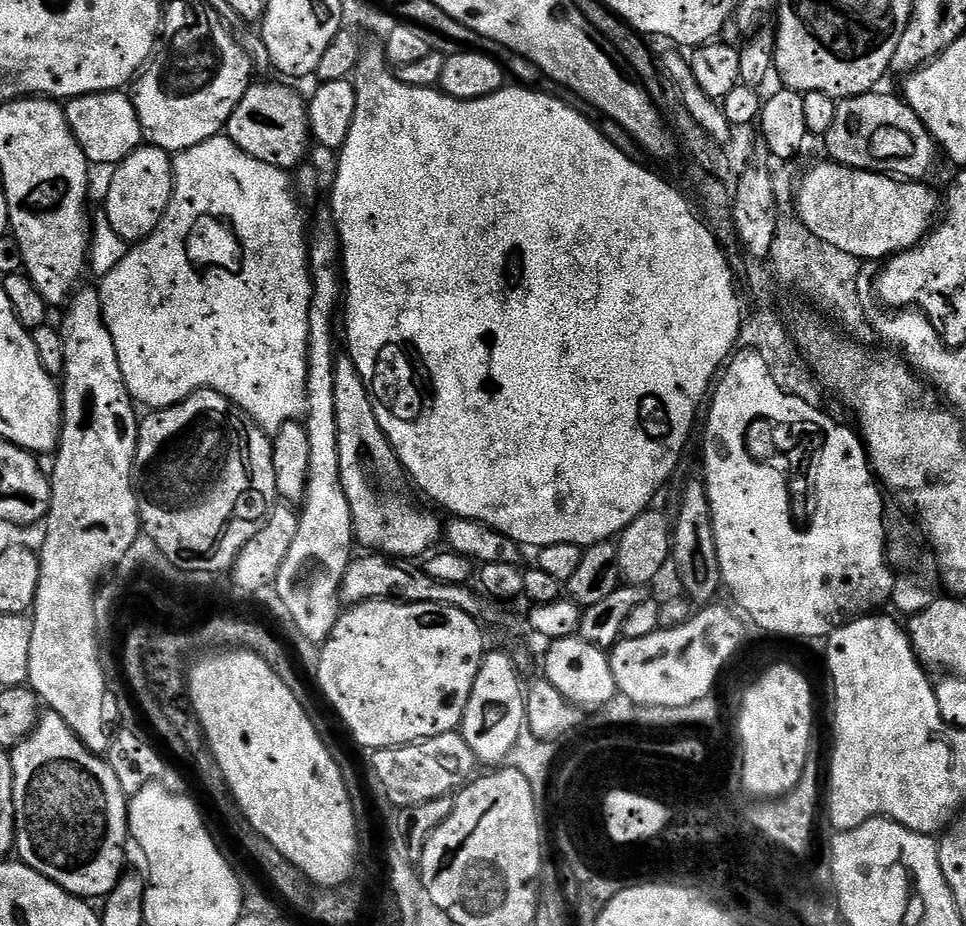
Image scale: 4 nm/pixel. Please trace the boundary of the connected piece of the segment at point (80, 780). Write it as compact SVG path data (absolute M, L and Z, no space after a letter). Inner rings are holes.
M51 710L36 721L36 728L22 743L11 749L14 766L14 810L16 811L15 855L38 874L50 878L62 890L89 902L109 896L126 871L124 847L130 844L128 831L129 797L124 794L114 770L103 755L91 752Z

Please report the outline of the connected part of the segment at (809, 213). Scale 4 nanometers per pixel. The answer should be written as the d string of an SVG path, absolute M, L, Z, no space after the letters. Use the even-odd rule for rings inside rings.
M827 162L828 164L816 164L804 177L797 183L794 188L794 205L796 204L795 219L806 226L806 230L810 230L810 234L814 234L814 238L822 238L822 242L830 242L830 246L838 246L838 250L846 250L846 254L854 254L854 258L858 258L862 262L868 260L887 261L898 252L905 252L916 247L924 239L928 237L928 233L932 231L937 223L938 217L942 212L942 200L936 197L936 192L932 188L927 188L924 182L909 182L903 178L897 178L882 172L867 172L865 168L847 168L845 164L835 162Z

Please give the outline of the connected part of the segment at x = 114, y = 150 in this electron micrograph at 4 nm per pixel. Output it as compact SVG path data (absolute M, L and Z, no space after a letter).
M123 91L95 92L89 96L73 96L63 105L70 130L82 146L89 165L120 164L135 148L141 147L144 129L138 122L138 114L132 105L131 95Z

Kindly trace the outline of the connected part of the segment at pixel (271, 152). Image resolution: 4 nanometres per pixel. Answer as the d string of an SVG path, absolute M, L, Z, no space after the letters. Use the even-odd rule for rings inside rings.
M253 83L238 102L234 114L226 125L226 135L235 142L250 158L258 158L258 162L266 162L275 168L295 170L305 163L310 145L310 133L308 130L308 106L305 97L300 97L292 88L284 84L259 84Z

